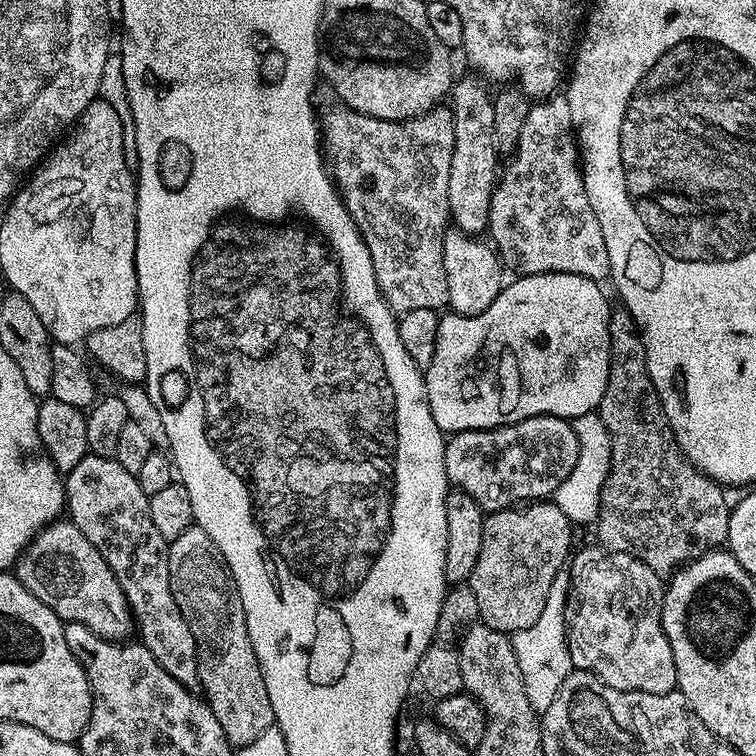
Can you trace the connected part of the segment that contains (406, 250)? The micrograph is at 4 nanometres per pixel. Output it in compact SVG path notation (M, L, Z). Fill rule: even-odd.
M335 98L319 101L318 119L322 129L322 151L332 178L344 199L346 210L362 234L374 262L374 274L393 312L443 309L448 302L446 270L442 262L444 234L450 227L448 191L450 158L454 158L454 122L448 106L421 112L413 120L383 120L347 108Z

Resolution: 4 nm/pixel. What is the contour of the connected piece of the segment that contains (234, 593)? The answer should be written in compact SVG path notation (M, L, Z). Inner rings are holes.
M195 526L171 540L168 546L168 565L170 590L174 594L174 602L178 602L182 610L182 618L186 618L190 626L190 634L194 634L194 642L198 650L198 678L200 679L198 686L201 691L204 690L203 699L214 714L214 718L218 718L218 726L222 726L228 741L237 749L244 748L274 724L274 710L270 702L270 694L266 694L266 682L262 678L262 670L254 654L250 634L246 630L246 614L242 610L236 583L232 580L232 574L222 558L220 548L214 546L210 534Z

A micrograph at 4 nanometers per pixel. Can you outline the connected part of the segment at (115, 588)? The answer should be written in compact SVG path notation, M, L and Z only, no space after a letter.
M61 518L46 525L29 542L20 555L20 559L16 561L14 574L20 579L22 586L26 586L26 590L30 590L30 594L34 594L34 598L38 598L38 602L50 606L50 610L54 610L54 614L58 614L60 620L70 624L85 624L103 640L124 642L131 637L128 635L133 635L132 607L126 602L126 594L122 590L118 578L114 578L114 570L110 570L106 558L102 558L102 554L98 554L94 542L90 542L86 538L86 534L82 534L82 530L78 530L78 526L74 526L71 520Z

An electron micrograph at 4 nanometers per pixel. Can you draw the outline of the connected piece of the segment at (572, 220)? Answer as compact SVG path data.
M553 94L529 107L510 159L496 181L488 219L487 235L496 255L516 274L561 272L607 281L610 254L606 254L606 238L602 238L598 214L594 214L594 206L586 198L567 95Z

